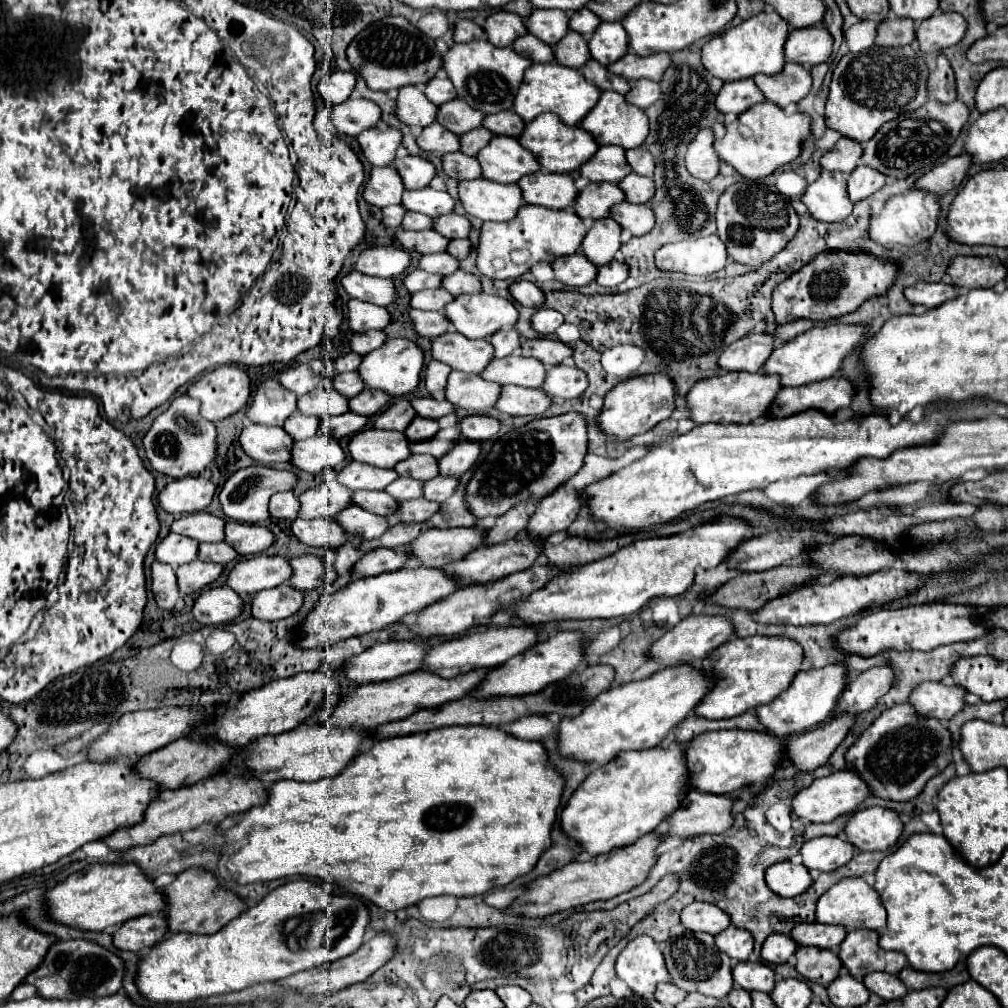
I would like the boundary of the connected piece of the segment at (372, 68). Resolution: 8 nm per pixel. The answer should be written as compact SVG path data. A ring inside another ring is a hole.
M386 16L368 28L364 28L346 50L354 70L358 70L372 90L392 90L410 84L426 84L442 68L442 56L436 50L436 42L424 36L404 16Z

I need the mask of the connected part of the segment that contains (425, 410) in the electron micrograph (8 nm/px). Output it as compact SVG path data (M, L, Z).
M416 398L416 400L412 400L412 408L418 412L418 416L432 418L432 420L438 420L438 418L452 414L456 410L448 400L438 402L434 398Z

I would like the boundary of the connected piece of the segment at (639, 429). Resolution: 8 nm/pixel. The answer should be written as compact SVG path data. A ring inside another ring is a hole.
M660 372L628 378L606 394L602 414L598 416L598 424L606 434L612 434L620 440L630 440L632 436L648 432L658 422L670 418L670 414L674 412L676 396L678 396L678 386L674 384L674 380L662 376Z

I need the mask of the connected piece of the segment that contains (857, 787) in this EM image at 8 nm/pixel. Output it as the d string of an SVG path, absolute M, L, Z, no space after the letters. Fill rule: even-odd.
M840 770L832 772L824 778L816 778L808 788L800 790L792 802L792 812L798 818L808 818L810 822L830 822L842 814L852 814L858 810L858 806L872 796L870 788L866 788L866 782L858 776L854 770Z

